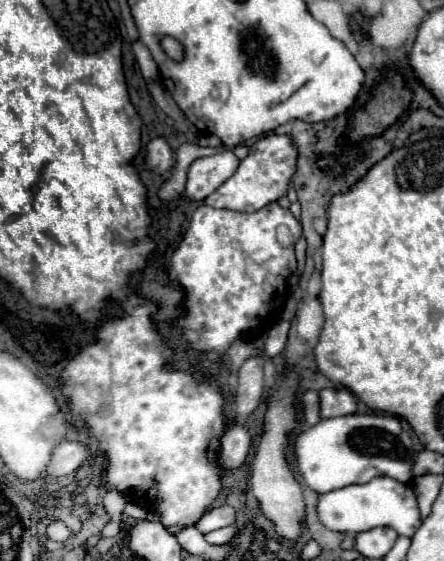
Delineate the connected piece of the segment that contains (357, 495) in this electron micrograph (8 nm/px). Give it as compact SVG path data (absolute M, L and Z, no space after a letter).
M375 477L365 485L349 485L343 489L335 489L331 493L323 493L319 495L317 513L319 521L327 529L341 533L345 531L363 533L375 527L391 527L399 535L411 537L421 525L421 513L411 485L395 481L391 477Z

